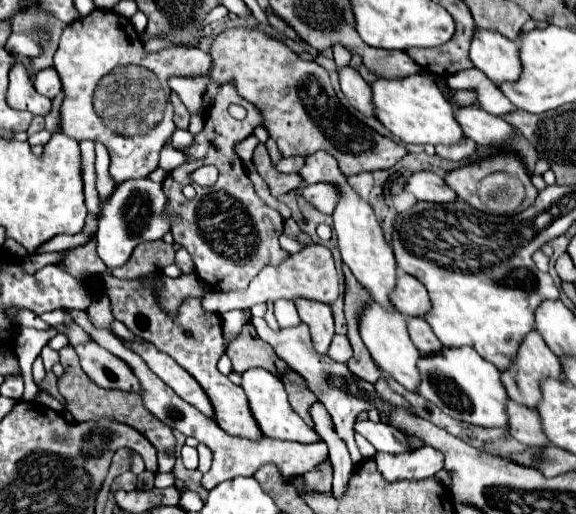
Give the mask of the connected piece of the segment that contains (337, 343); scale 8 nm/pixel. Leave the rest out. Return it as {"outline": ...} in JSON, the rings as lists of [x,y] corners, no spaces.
{"outline":[[[335,335],[333,337],[333,343],[329,345],[329,351],[327,355],[339,363],[347,363],[349,357],[353,355],[351,351],[351,345],[349,345],[349,339],[345,335]]]}

